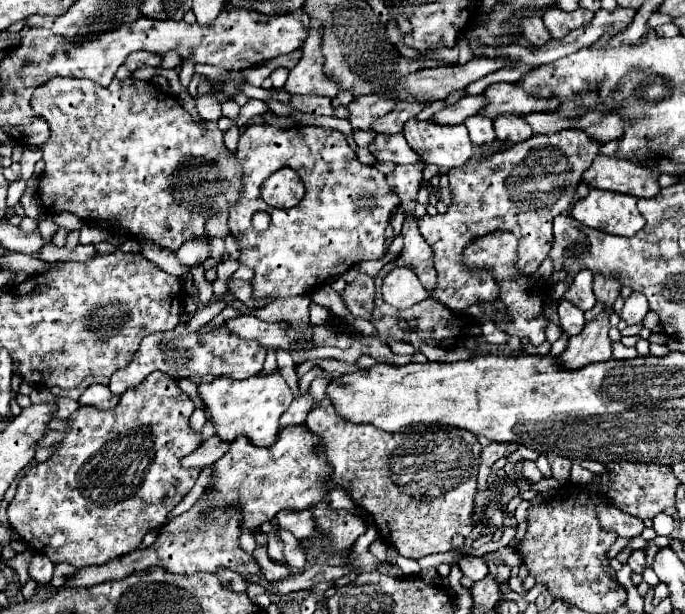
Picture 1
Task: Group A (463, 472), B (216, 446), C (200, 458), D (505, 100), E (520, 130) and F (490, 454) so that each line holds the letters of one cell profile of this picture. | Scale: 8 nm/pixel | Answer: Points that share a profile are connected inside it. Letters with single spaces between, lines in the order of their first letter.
A
B C
D
E
F

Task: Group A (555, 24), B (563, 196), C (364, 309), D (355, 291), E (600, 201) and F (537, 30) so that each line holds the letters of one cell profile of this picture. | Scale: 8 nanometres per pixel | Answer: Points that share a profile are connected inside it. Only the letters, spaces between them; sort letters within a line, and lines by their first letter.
A
B
C D
E
F

